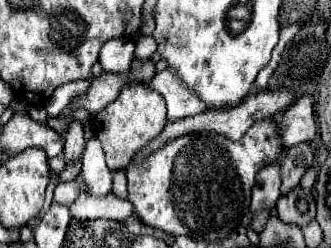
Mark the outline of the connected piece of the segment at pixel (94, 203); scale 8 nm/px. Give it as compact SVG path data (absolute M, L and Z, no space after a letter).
M80 193L78 199L70 205L72 219L78 221L88 221L88 219L114 219L114 221L126 221L134 209L130 201L104 195L104 197L92 197L88 193Z

